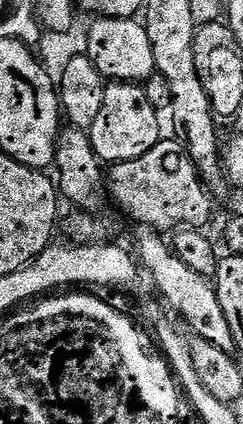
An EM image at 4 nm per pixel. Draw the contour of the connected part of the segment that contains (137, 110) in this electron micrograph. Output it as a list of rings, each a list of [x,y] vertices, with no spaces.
[[[112,82],[105,86],[101,113],[89,128],[91,147],[100,164],[114,165],[140,159],[160,143],[159,115],[143,90],[142,86],[131,83]]]

